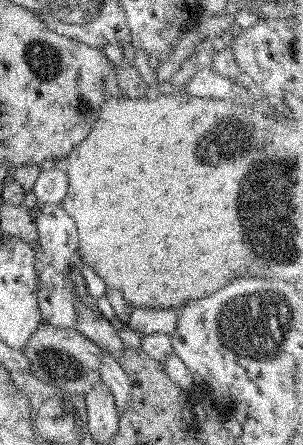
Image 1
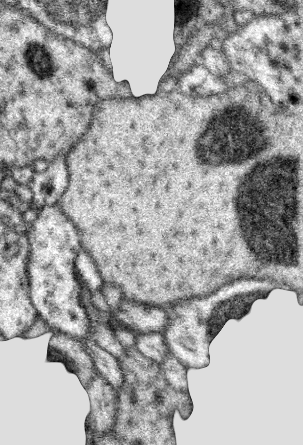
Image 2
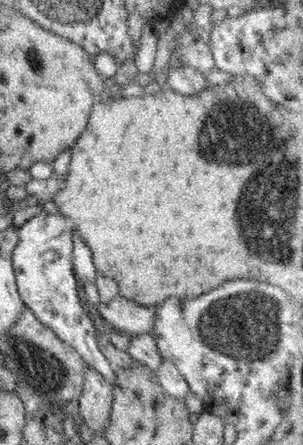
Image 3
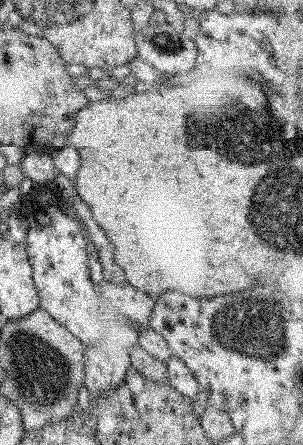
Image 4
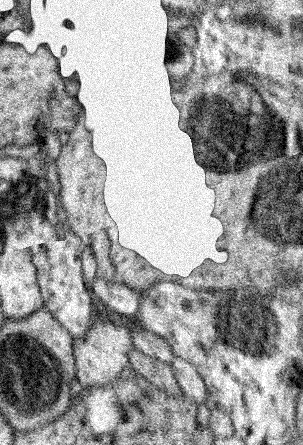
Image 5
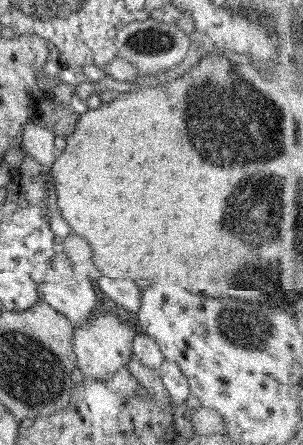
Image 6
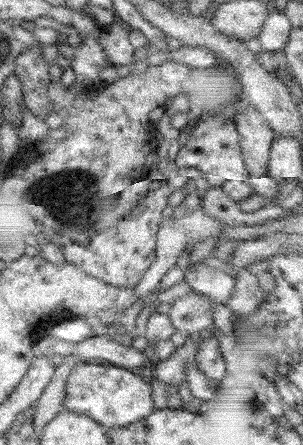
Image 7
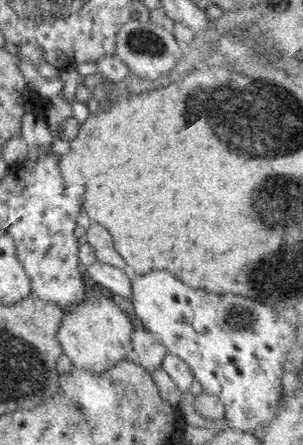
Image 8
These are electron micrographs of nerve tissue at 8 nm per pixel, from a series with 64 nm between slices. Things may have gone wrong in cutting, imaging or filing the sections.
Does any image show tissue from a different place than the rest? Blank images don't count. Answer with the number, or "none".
7

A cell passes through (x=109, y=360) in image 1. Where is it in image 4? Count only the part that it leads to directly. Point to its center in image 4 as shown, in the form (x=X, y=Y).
(x=57, y=247)

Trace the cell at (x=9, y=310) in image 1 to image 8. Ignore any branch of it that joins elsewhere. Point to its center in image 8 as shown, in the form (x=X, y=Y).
(x=2, y=274)

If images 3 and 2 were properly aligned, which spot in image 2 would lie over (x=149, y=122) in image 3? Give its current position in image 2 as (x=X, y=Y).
(x=150, y=123)

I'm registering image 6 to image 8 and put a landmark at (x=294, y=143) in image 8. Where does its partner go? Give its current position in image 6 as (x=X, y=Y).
(x=271, y=146)

